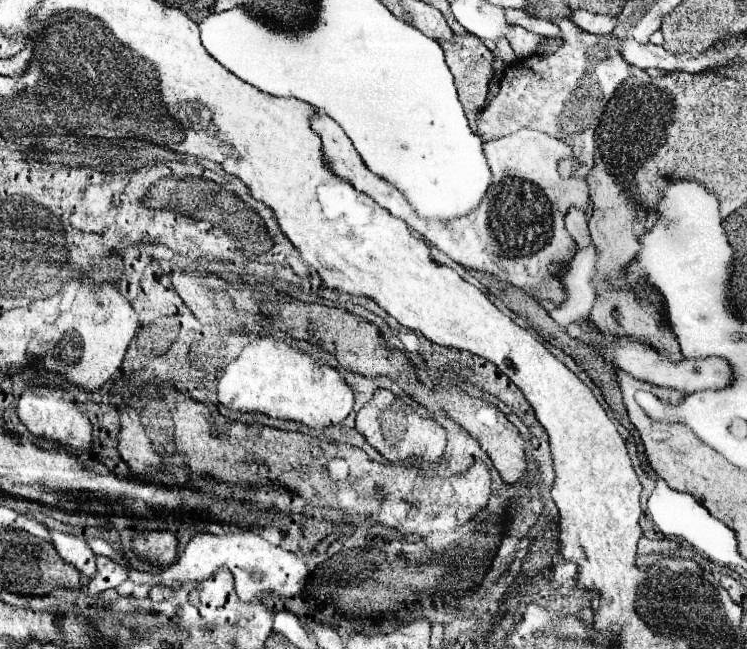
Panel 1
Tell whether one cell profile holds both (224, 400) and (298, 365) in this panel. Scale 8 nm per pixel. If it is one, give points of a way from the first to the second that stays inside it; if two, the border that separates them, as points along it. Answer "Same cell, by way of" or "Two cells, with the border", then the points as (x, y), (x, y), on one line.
Same cell, by way of (249, 381)

